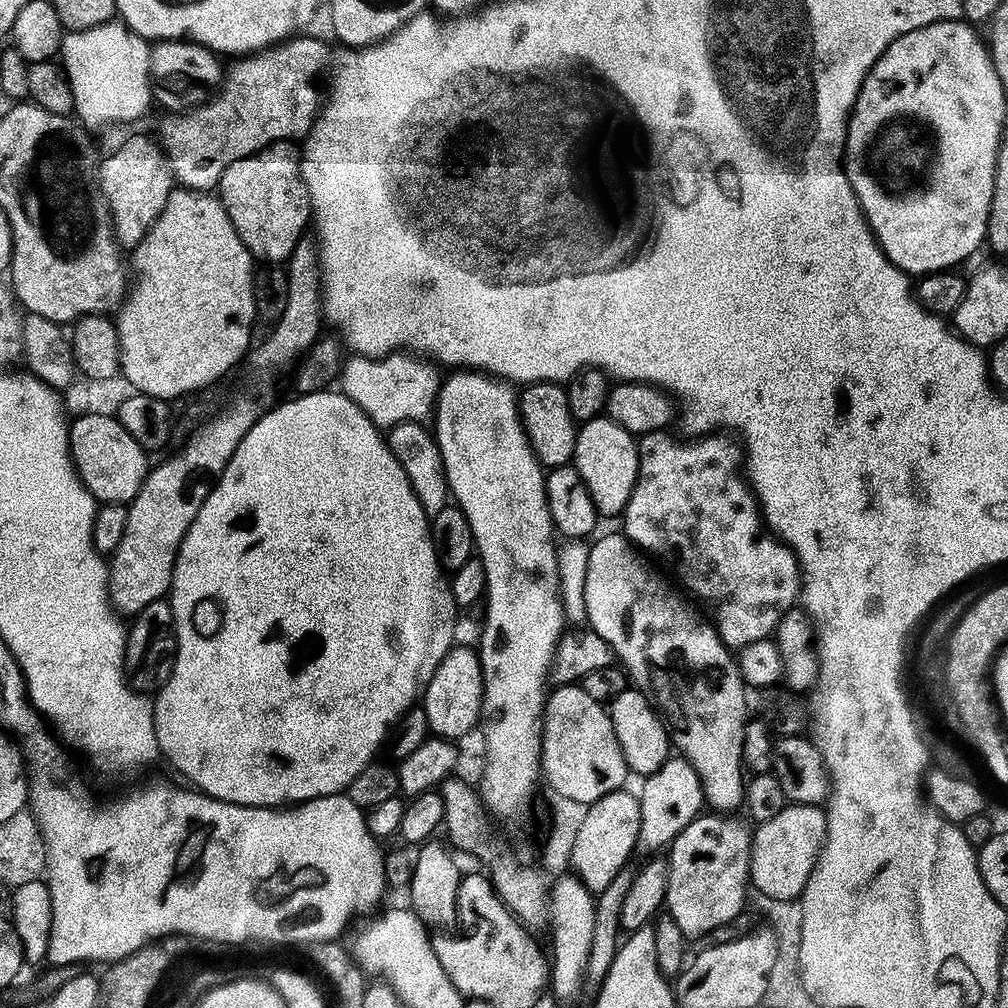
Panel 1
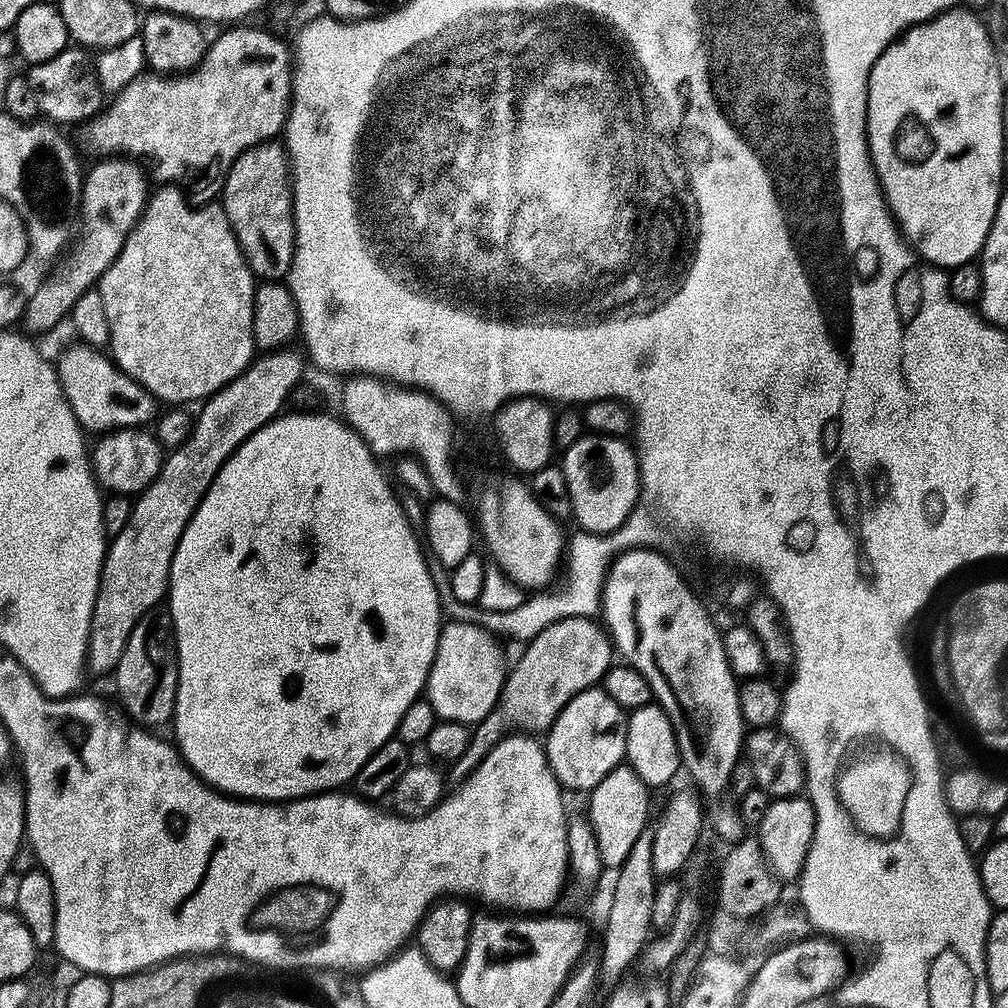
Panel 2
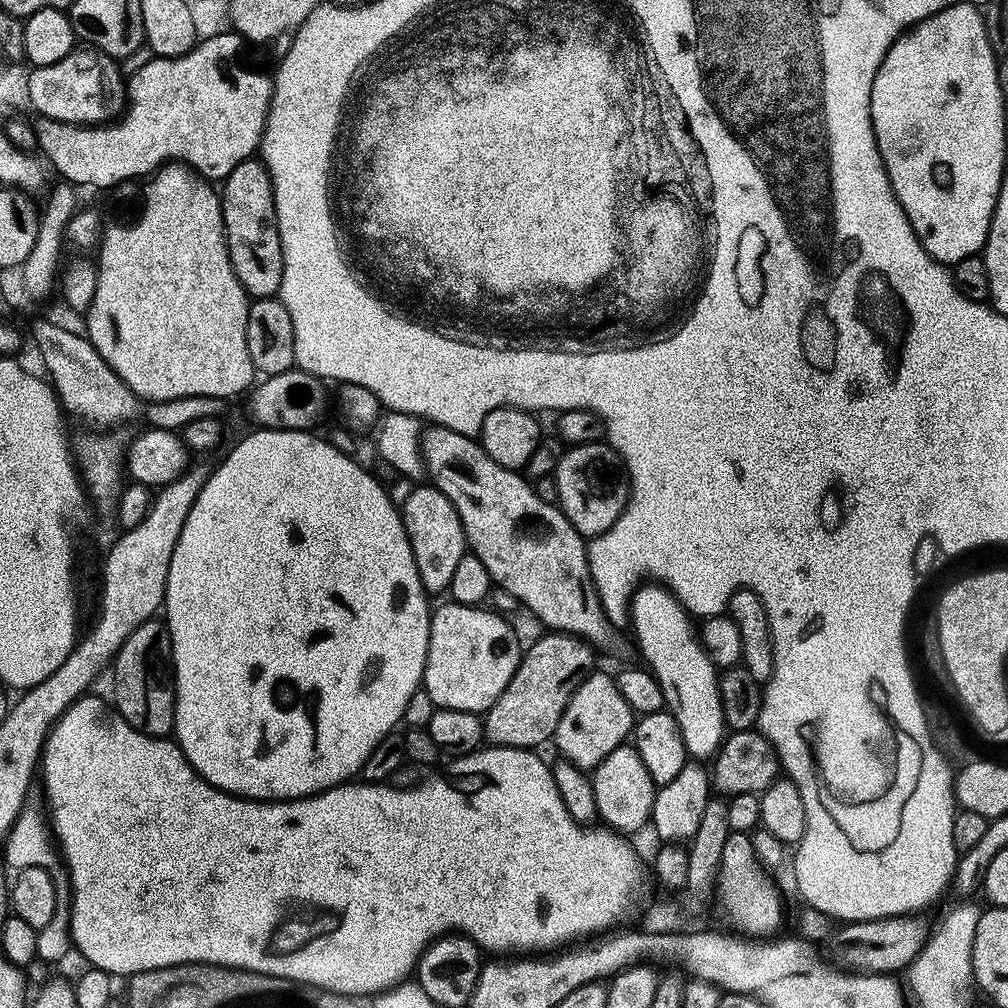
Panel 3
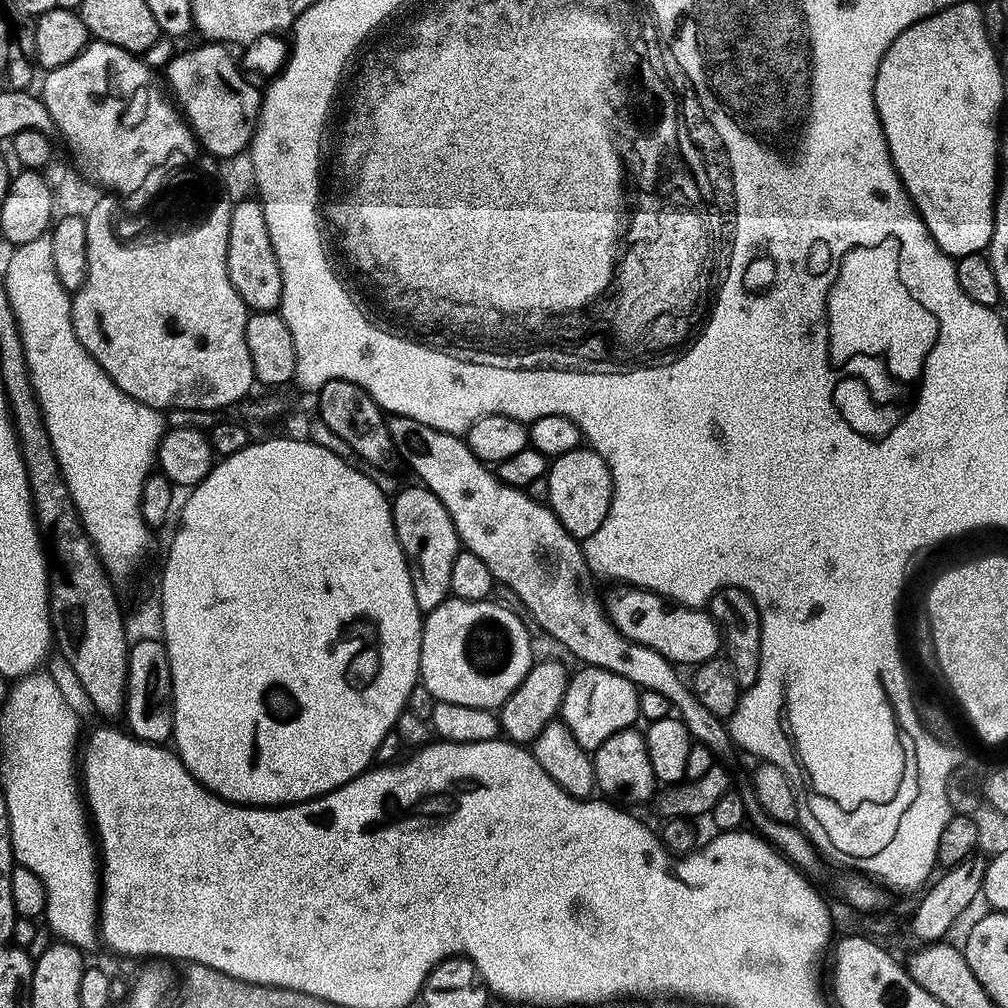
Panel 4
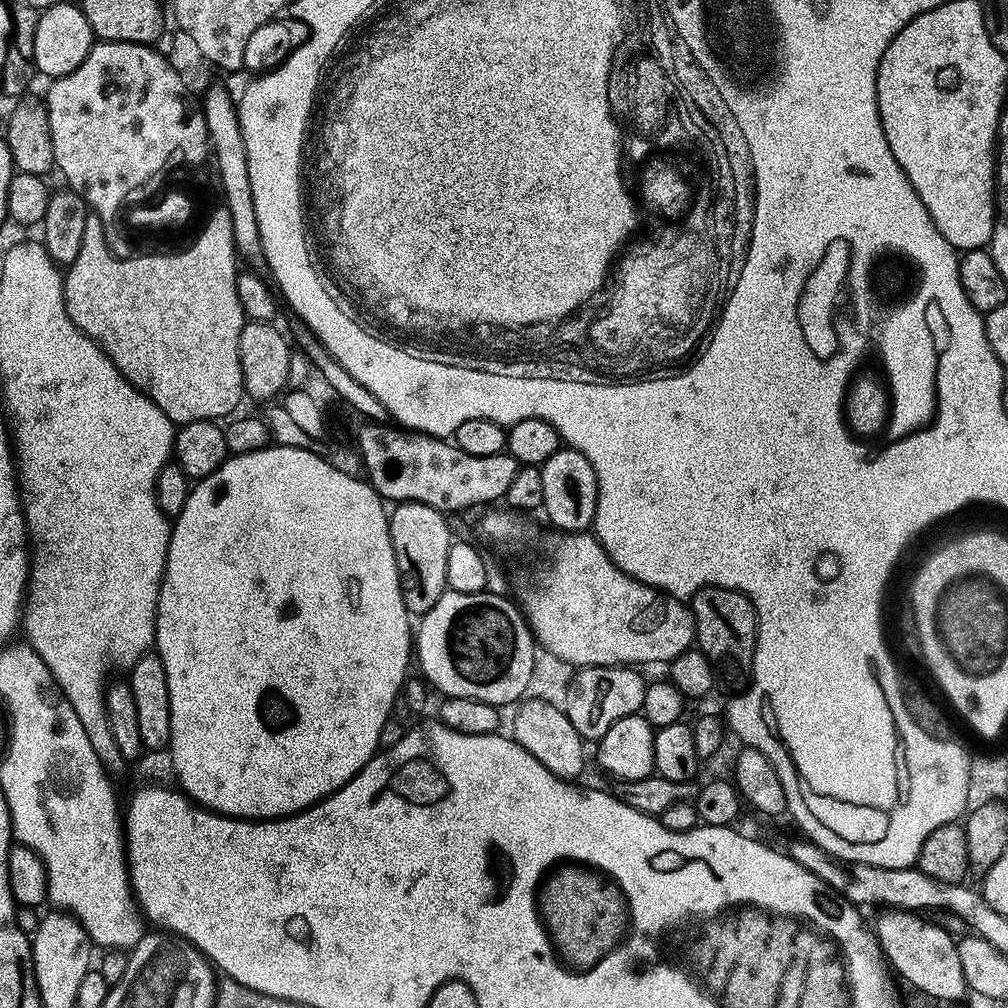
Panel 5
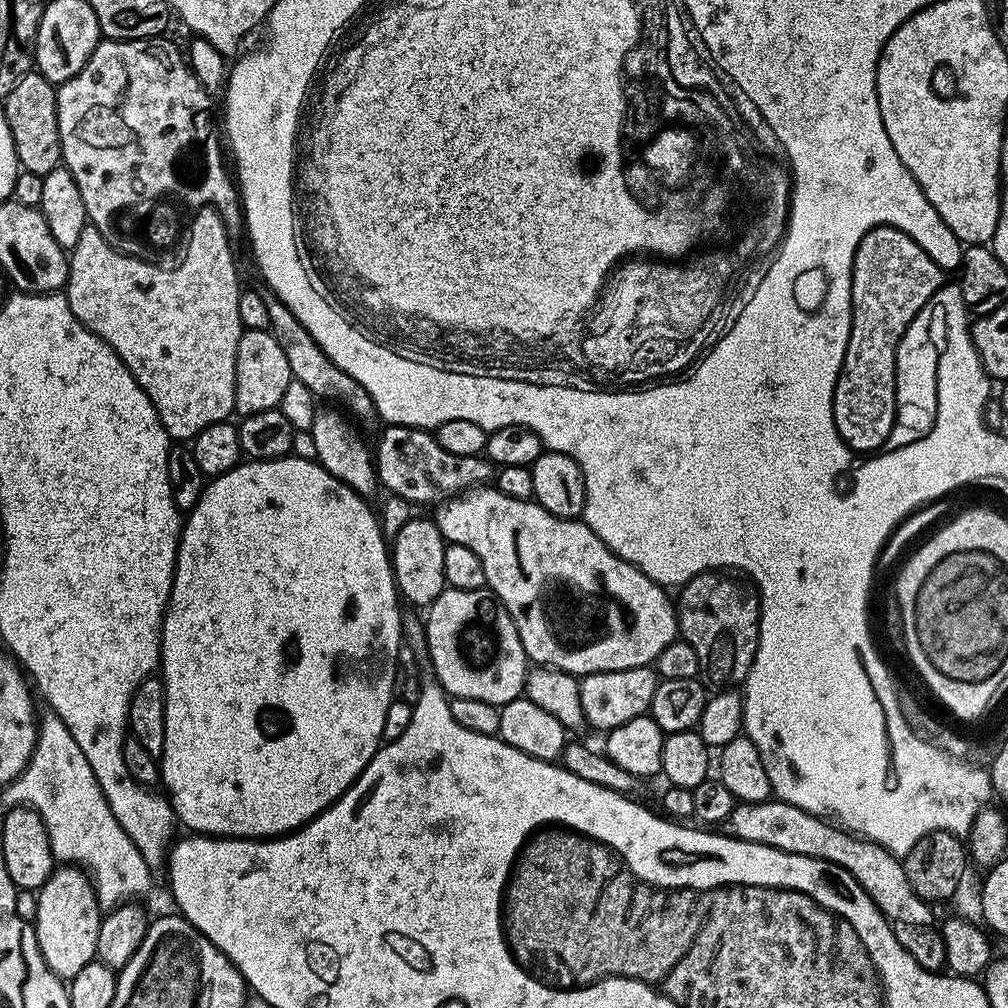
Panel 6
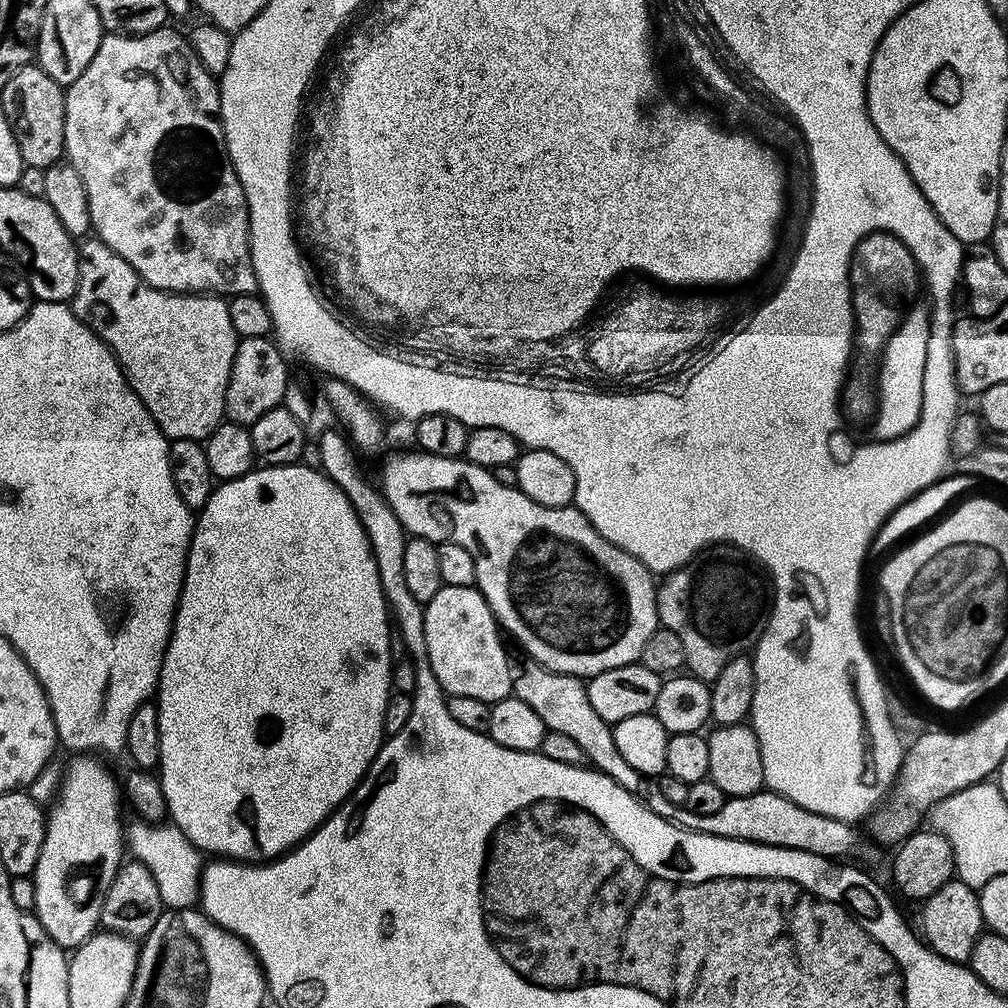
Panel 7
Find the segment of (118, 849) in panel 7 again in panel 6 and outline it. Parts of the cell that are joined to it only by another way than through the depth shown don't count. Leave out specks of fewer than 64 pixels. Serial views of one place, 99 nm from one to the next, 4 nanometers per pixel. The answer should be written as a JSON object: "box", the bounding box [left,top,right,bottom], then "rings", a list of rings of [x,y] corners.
{"box":[34,866,102,982],"rings":[[[60,866],[36,892],[38,914],[34,921],[38,946],[50,970],[68,982],[96,960],[102,909],[91,879],[80,868]]]}

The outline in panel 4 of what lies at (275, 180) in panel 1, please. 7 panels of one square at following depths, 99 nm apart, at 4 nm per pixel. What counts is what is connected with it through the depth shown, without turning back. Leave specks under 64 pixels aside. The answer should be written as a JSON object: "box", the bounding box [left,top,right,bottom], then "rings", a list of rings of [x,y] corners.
{"box":[226,198,282,312],"rings":[[[247,198],[233,203],[226,254],[230,282],[234,282],[234,290],[238,290],[245,306],[252,312],[277,311],[282,298],[282,270],[278,266],[278,258],[270,242],[266,214],[259,199]]]}

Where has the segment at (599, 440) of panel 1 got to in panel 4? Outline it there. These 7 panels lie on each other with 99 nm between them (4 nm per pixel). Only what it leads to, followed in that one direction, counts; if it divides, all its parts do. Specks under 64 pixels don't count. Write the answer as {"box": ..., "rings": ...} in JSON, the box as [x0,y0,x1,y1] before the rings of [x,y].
{"box":[547,446,612,542],"rings":[[[587,446],[570,450],[570,454],[562,454],[551,461],[547,474],[550,482],[550,498],[547,505],[552,509],[558,522],[570,535],[583,542],[602,522],[606,522],[610,502],[612,501],[612,475],[610,466]]]}

